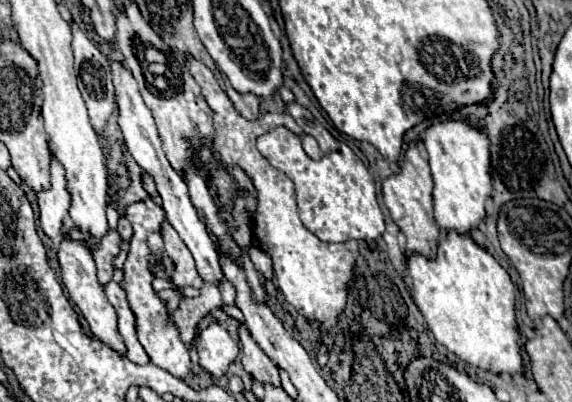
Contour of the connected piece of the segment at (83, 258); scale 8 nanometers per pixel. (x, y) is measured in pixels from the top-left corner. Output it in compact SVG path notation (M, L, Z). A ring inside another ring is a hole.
M62 226L62 242L58 246L58 262L60 262L62 282L64 282L64 286L68 290L68 296L72 298L72 302L78 306L78 310L86 318L92 334L100 342L104 342L110 348L114 348L116 352L124 354L126 348L124 348L124 342L122 342L122 338L118 334L118 328L116 328L116 312L114 312L112 304L106 300L102 284L98 282L94 258L90 256L90 252L86 250L86 246L80 240L68 240L68 228L66 226Z

